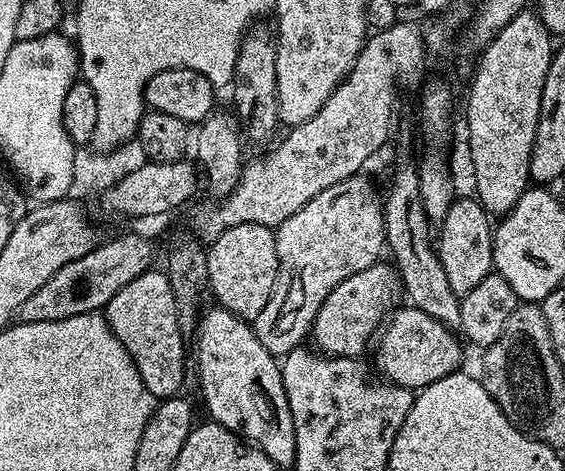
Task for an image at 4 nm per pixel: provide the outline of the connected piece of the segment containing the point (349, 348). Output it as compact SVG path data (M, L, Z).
M373 267L353 272L348 278L344 278L344 282L334 287L332 294L328 294L328 298L324 298L312 329L312 341L314 340L315 344L313 347L319 353L327 356L353 356L355 358L363 355L366 339L370 335L373 337L379 331L384 320L382 292L378 289L378 271L377 267Z

